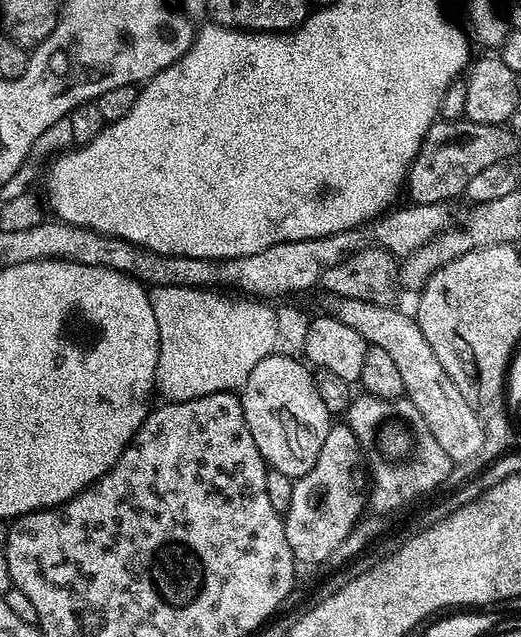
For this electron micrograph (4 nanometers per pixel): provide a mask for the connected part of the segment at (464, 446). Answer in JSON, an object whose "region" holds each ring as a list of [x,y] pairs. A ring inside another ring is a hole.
{"region":[[[339,297],[334,303],[333,308],[330,308],[333,316],[346,326],[352,326],[371,347],[381,348],[393,359],[402,377],[405,397],[421,412],[430,434],[437,439],[438,446],[446,450],[448,457],[453,462],[460,462],[480,456],[484,451],[485,423],[481,417],[478,418],[477,409],[466,402],[446,370],[442,370],[438,356],[422,334],[415,317],[396,310],[393,305],[363,302],[362,299]]]}

